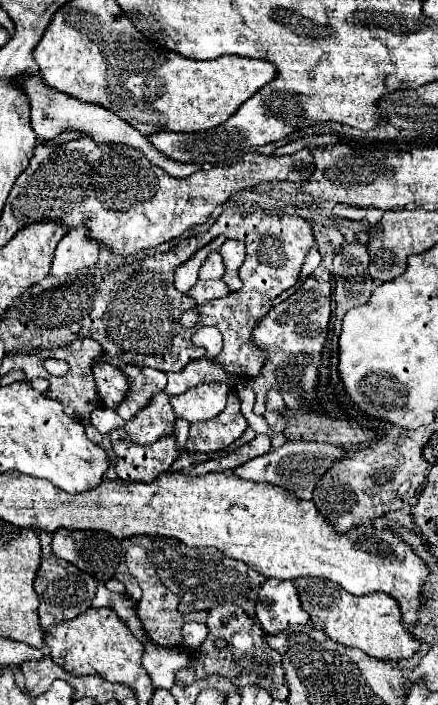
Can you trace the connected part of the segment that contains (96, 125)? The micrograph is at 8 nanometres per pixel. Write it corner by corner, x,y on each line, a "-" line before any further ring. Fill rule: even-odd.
24,77
20,81
20,87
26,89
26,95
30,99
30,119
32,119
32,129
36,131
38,139
54,139
58,137
60,133
64,131
82,131
86,135
90,135
96,143
122,143
122,145
128,145
128,147
134,147
134,149
140,149
144,151
144,155
154,163
158,165
160,169
164,169
166,173
170,173
172,177
178,177
178,179
184,179
188,175
192,175
194,171
200,169
200,165
192,165
192,163
178,163
178,161
172,161
168,157
164,157
162,153
158,153
152,143
140,135
134,127
130,127
124,119
120,119
118,115
114,115
112,111
100,107
100,105
90,105
90,103
82,103
82,101
76,101
76,99
64,99
64,101
58,101
58,91
46,87
42,83
40,77

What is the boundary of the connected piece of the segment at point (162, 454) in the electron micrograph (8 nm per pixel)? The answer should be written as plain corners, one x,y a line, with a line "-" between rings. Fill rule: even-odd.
164,435
152,445
138,445
132,439
120,439
112,445
116,453
116,475
122,481
150,483
180,457
174,435

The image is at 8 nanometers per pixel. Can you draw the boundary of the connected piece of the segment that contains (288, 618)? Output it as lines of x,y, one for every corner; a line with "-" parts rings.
266,579
254,609
256,621
268,635
278,635
290,625
306,625
310,621
308,613
300,607
298,589
292,581

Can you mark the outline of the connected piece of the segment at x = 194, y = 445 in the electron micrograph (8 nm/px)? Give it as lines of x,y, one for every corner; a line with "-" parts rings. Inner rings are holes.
232,391
224,411
217,417
190,423
190,436
186,441
188,453
214,453
226,449
234,443
244,431
248,423
240,413
240,399

